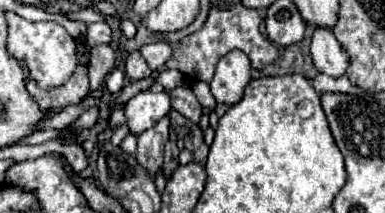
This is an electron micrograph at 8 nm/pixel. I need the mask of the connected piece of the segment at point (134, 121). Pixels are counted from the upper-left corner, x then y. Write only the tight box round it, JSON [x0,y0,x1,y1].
[126,92,170,134]

